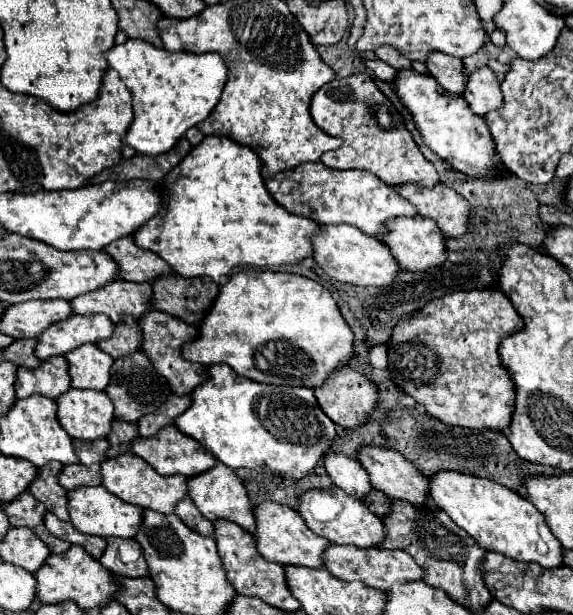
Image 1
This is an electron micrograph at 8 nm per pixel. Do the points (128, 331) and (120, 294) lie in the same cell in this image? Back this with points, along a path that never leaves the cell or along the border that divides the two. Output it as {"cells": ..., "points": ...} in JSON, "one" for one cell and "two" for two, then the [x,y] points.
{"cells":"two","points":[[114,324],[123,322],[124,317],[136,318],[138,320]]}

